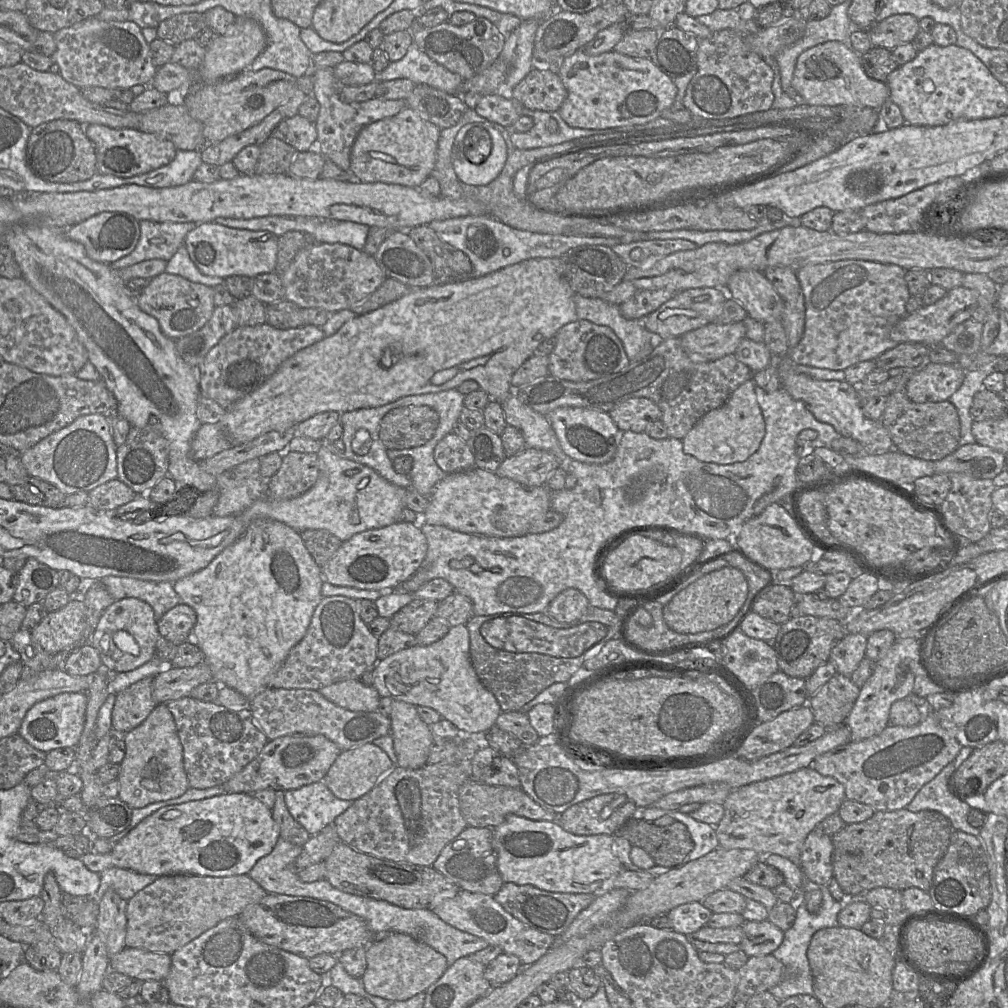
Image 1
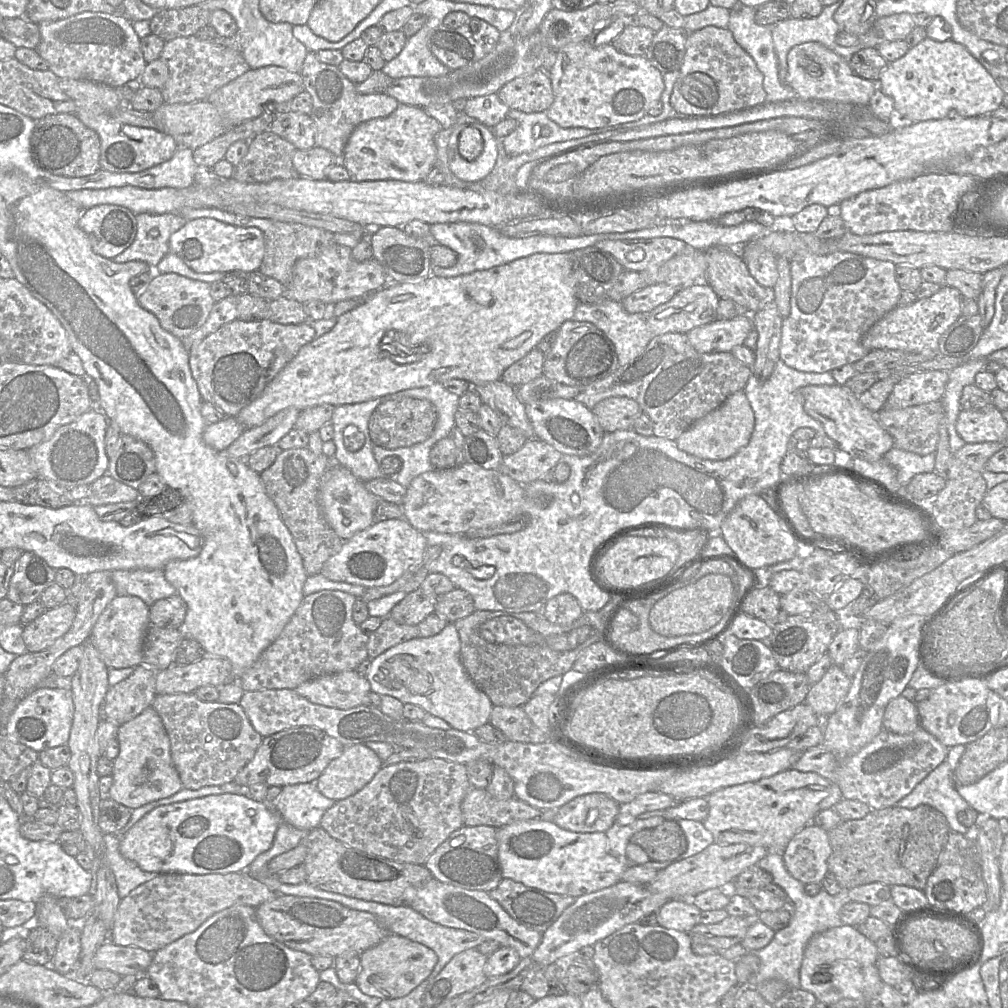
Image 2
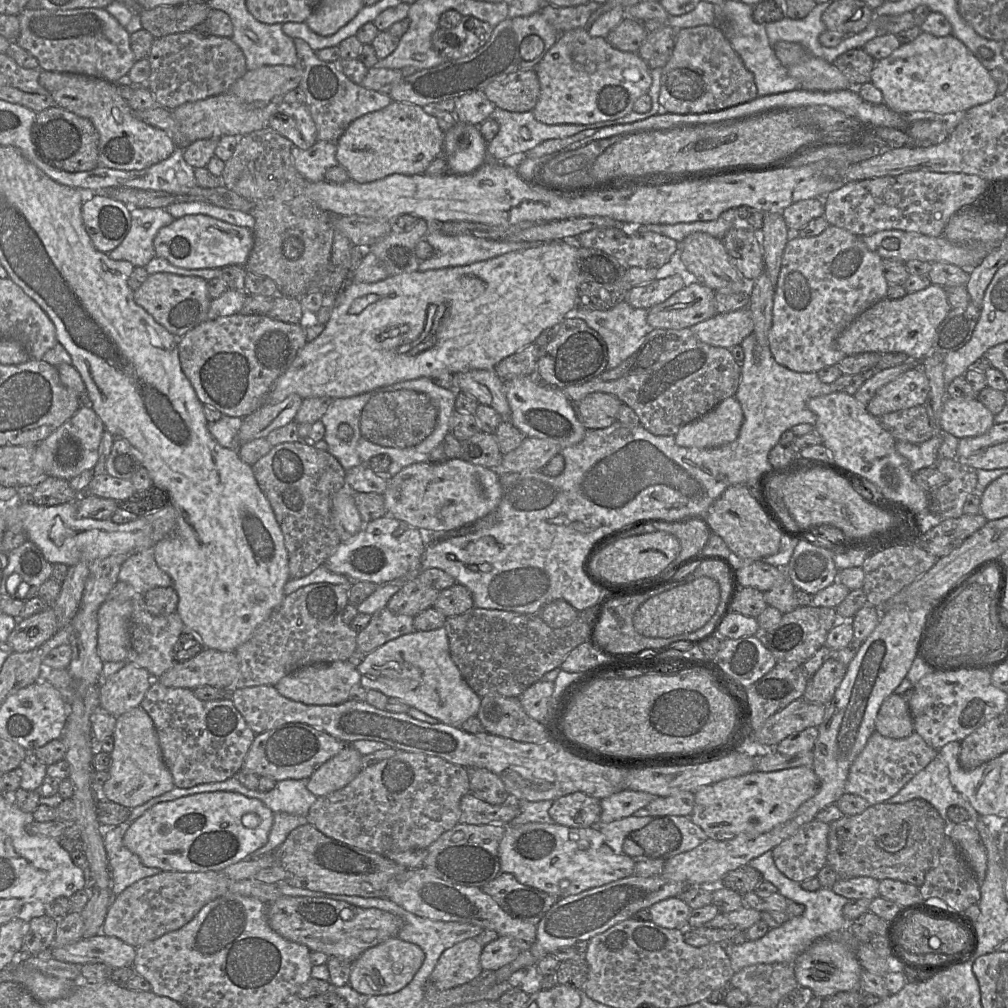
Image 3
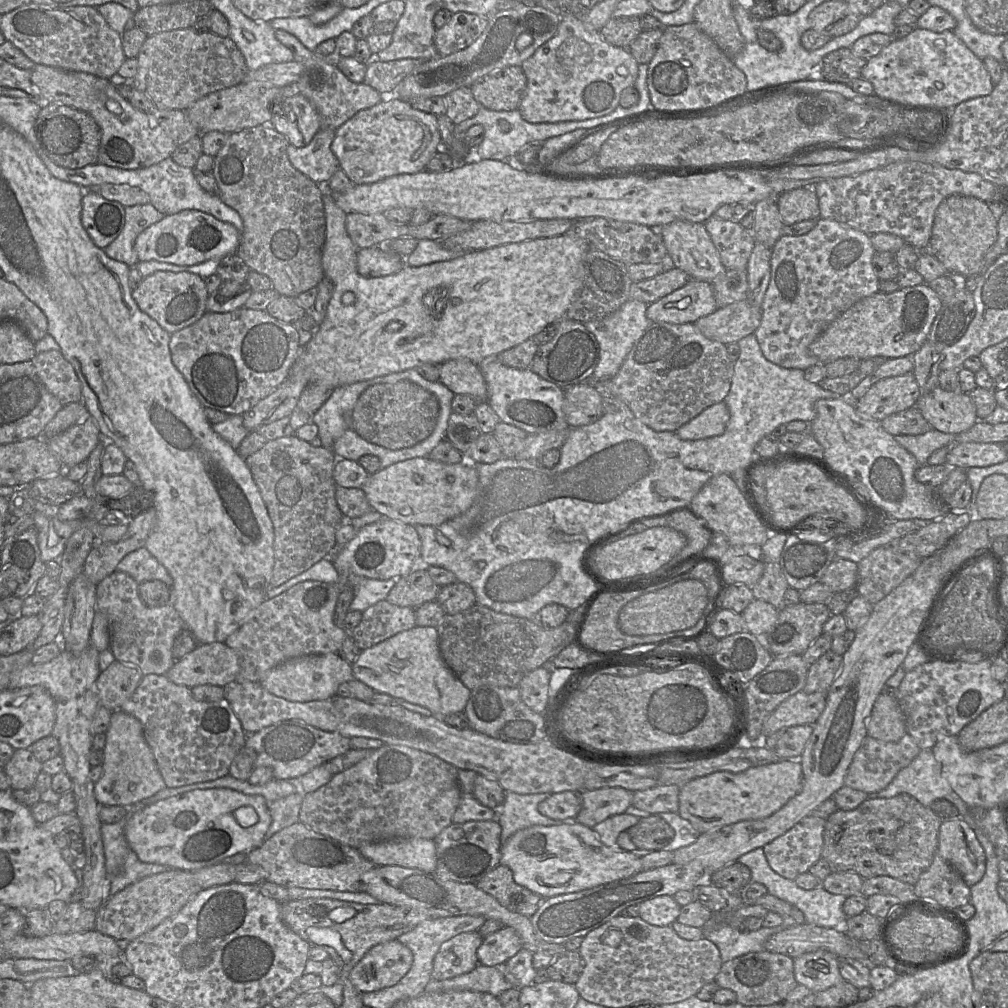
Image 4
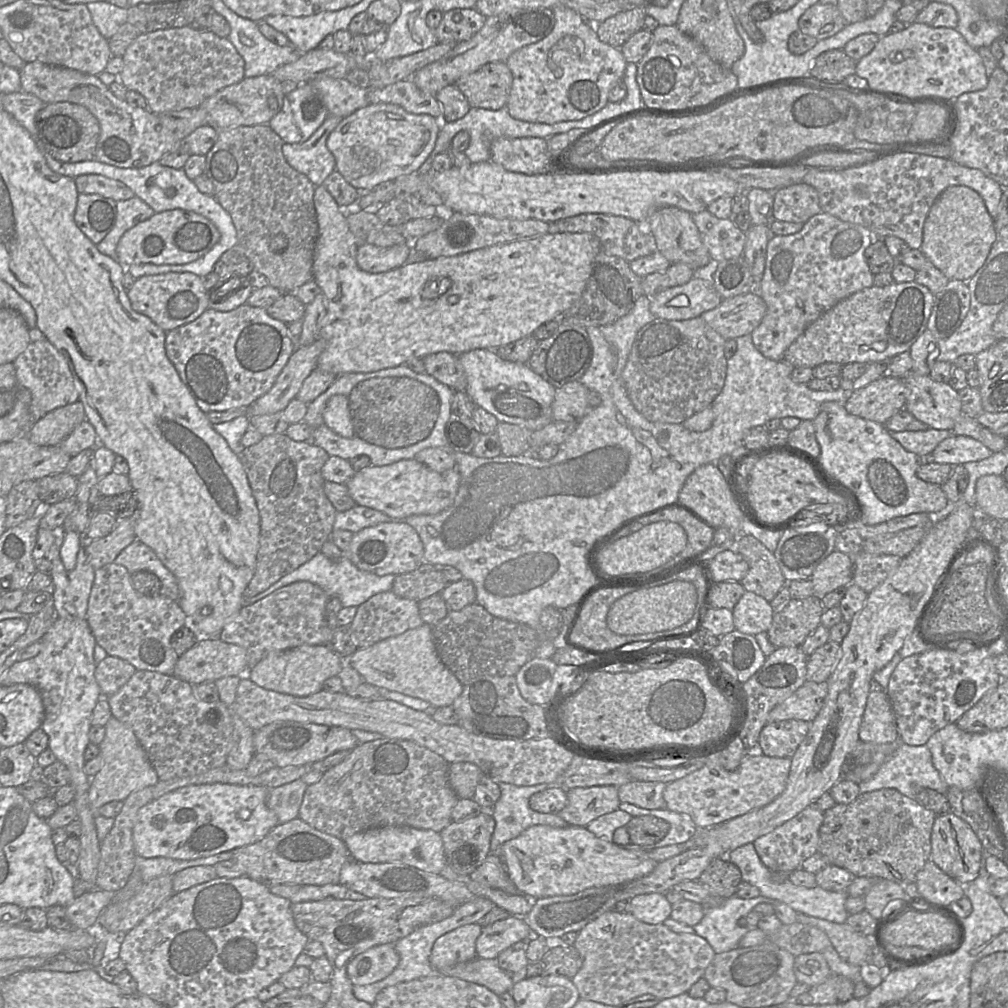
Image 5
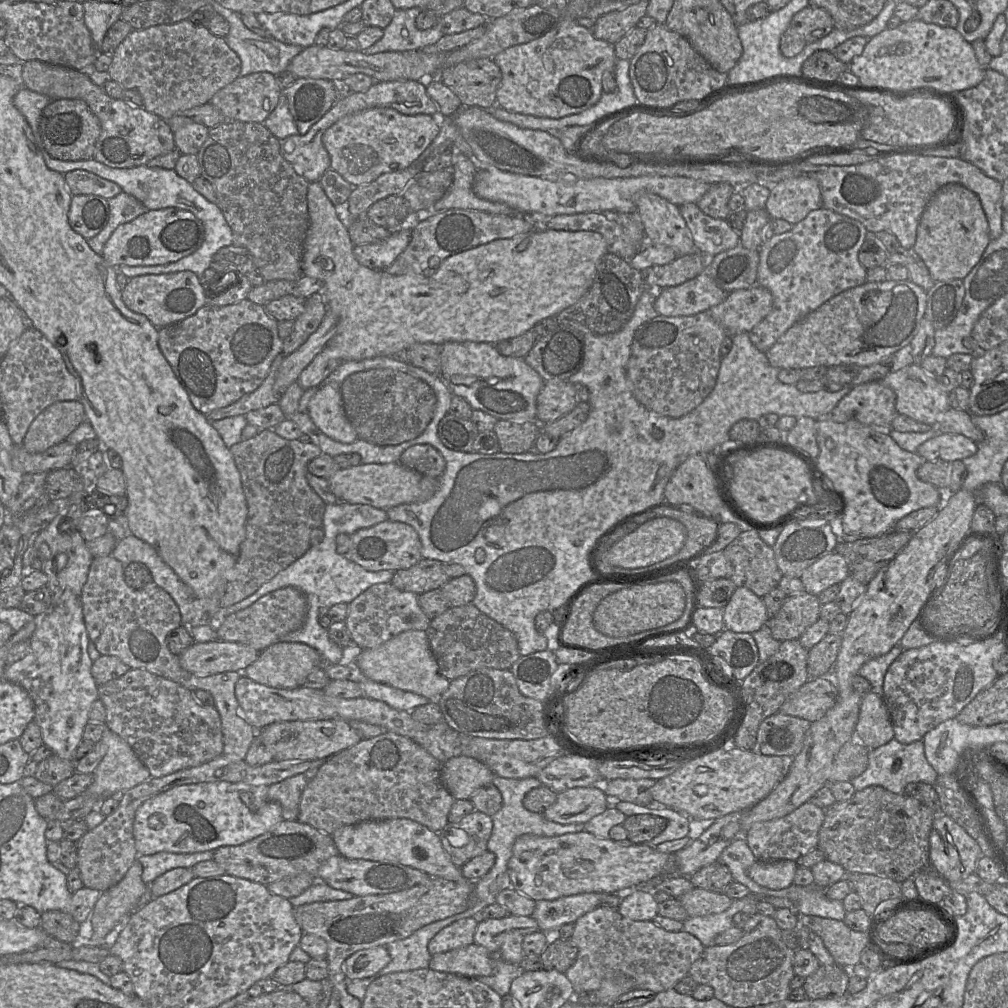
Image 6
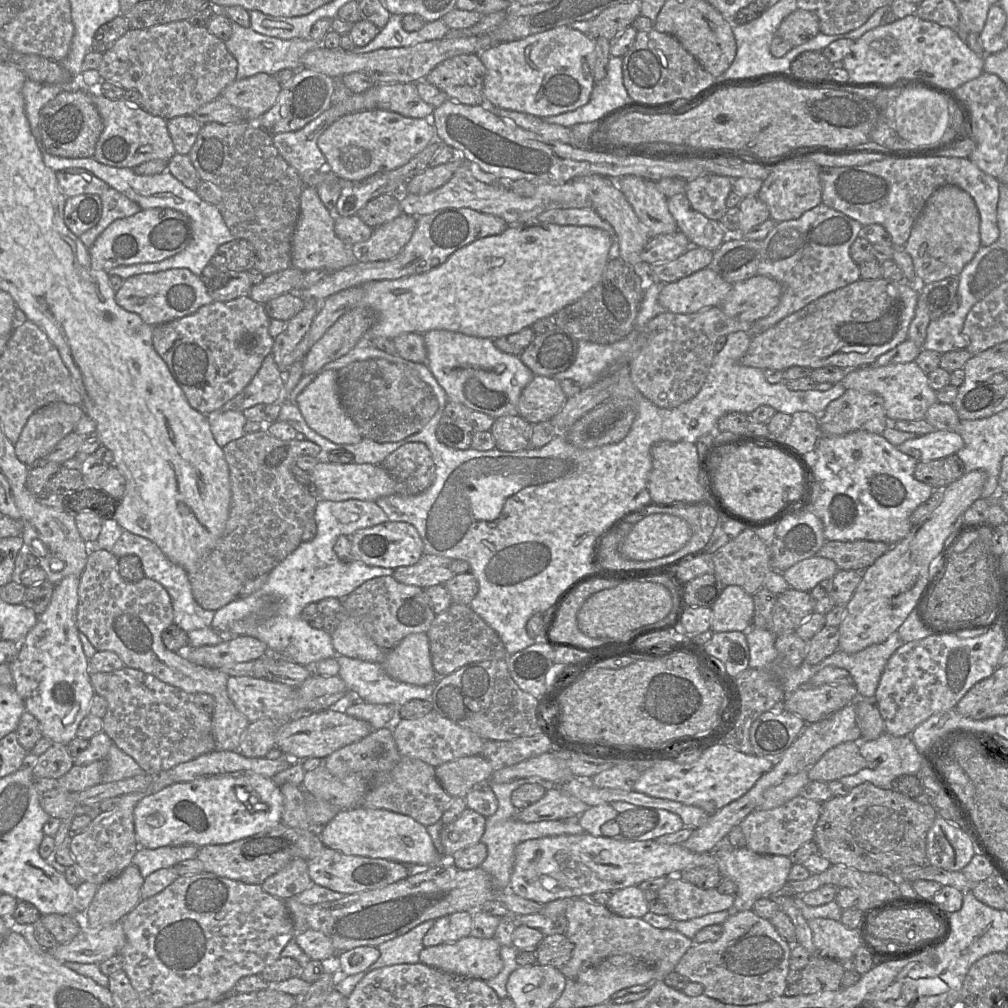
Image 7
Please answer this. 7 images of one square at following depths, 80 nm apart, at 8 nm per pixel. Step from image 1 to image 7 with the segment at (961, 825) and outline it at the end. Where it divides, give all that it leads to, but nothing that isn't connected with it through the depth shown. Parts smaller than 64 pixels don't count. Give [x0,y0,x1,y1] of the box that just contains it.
[839,733,926,789]

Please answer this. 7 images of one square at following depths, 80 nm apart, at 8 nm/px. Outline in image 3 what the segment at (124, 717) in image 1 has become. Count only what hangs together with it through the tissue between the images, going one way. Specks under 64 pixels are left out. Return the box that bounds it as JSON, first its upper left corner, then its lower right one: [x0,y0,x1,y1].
[99,662,155,717]

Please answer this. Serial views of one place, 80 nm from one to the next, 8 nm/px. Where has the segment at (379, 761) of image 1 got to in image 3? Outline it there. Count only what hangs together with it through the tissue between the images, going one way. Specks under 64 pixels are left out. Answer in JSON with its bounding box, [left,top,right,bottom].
[307,745,364,797]

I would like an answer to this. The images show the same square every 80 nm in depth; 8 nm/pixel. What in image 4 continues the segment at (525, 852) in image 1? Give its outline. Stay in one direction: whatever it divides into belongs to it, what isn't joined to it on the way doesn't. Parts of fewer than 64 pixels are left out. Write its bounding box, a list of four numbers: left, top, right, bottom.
[500,821,649,899]

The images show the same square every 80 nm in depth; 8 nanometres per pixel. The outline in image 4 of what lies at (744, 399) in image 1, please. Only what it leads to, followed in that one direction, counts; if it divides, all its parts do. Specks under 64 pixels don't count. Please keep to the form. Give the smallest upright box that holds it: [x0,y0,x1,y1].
[676,401,729,440]

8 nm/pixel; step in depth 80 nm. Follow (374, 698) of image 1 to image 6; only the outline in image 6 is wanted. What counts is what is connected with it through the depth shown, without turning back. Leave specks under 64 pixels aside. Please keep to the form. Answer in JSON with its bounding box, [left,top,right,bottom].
[242,642,323,688]

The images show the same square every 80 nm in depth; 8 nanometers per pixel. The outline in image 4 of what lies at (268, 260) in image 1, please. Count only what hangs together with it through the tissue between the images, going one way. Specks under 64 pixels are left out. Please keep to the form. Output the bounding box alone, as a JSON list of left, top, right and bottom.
[135,210,241,266]

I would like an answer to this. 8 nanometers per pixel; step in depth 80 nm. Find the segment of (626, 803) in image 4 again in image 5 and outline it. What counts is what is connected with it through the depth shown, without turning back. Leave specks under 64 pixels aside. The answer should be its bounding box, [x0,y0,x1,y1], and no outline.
[557,786,619,827]

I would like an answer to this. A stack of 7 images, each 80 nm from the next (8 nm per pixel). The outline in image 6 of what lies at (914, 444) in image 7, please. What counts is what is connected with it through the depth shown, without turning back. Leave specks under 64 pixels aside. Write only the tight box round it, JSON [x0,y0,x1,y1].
[916,433,978,462]

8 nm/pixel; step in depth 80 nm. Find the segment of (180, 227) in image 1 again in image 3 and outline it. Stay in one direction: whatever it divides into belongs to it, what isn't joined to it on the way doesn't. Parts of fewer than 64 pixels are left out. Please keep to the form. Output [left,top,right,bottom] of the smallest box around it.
[107,208,175,267]

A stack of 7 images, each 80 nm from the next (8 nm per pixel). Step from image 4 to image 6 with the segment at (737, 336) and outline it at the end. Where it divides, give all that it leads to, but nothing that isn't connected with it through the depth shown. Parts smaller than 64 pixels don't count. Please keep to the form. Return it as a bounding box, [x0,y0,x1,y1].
[707,284,773,335]

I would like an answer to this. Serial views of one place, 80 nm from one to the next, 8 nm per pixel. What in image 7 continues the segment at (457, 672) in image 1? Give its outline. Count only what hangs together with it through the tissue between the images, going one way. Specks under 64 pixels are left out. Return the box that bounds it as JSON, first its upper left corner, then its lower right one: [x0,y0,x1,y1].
[381,633,438,686]

